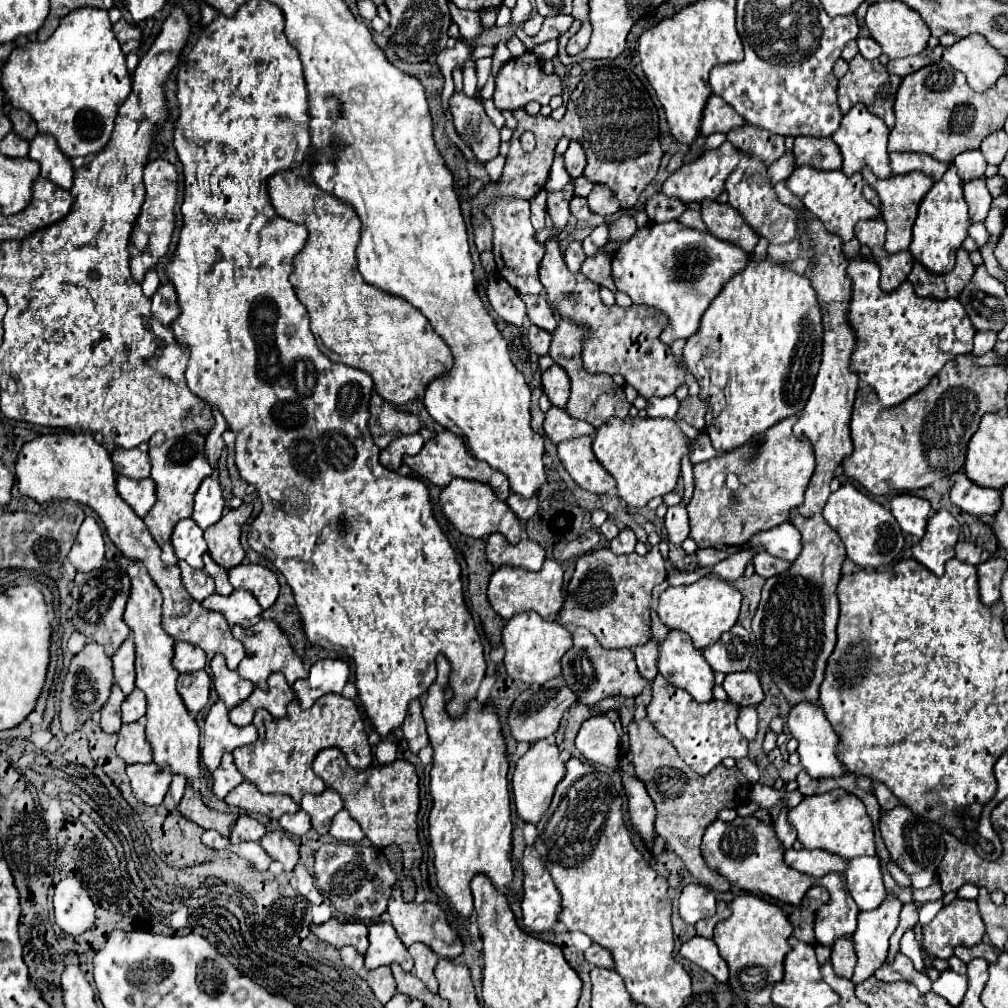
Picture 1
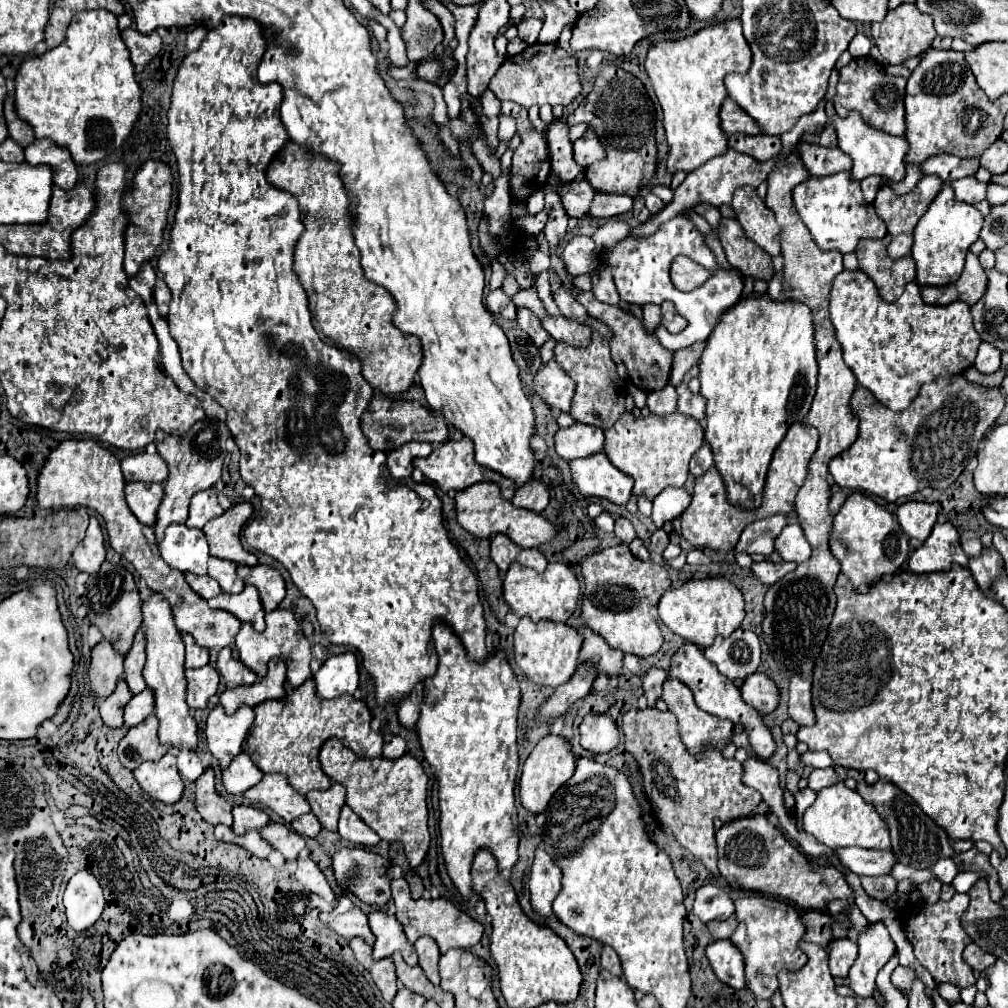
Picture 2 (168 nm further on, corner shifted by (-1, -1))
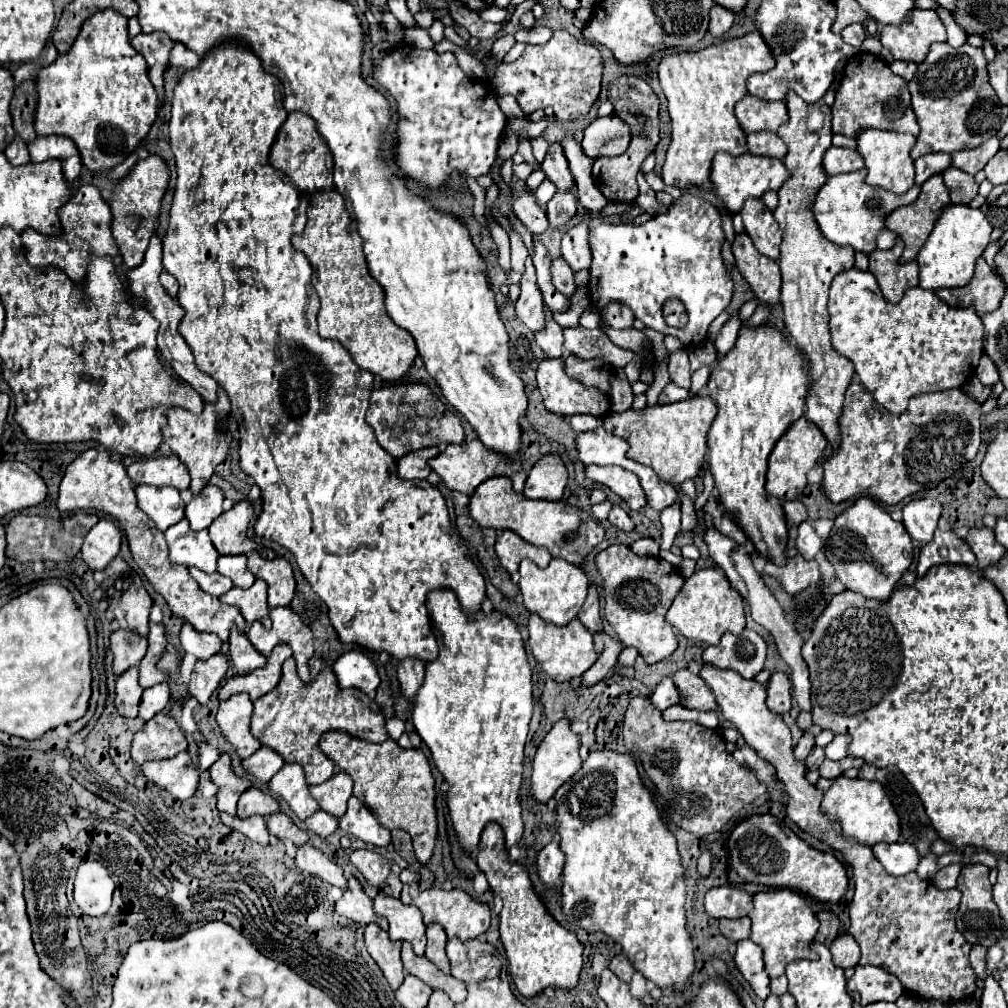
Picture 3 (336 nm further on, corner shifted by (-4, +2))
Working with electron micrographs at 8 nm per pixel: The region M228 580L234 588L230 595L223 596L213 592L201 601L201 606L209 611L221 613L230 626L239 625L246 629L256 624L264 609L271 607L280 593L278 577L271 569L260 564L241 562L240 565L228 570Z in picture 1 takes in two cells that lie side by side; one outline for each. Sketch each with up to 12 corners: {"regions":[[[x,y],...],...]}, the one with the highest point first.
{"regions":[[[260,564],[228,570],[234,589],[246,589],[263,609],[280,593],[278,577]],[[246,589],[201,601],[221,613],[228,625],[243,629],[260,620],[264,609]]]}

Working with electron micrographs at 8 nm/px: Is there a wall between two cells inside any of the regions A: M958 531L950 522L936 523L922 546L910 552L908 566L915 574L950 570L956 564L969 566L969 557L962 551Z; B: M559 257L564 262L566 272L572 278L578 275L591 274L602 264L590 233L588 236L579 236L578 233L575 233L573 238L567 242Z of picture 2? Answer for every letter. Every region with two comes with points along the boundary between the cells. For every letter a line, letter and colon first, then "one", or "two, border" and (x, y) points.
A: one
B: one

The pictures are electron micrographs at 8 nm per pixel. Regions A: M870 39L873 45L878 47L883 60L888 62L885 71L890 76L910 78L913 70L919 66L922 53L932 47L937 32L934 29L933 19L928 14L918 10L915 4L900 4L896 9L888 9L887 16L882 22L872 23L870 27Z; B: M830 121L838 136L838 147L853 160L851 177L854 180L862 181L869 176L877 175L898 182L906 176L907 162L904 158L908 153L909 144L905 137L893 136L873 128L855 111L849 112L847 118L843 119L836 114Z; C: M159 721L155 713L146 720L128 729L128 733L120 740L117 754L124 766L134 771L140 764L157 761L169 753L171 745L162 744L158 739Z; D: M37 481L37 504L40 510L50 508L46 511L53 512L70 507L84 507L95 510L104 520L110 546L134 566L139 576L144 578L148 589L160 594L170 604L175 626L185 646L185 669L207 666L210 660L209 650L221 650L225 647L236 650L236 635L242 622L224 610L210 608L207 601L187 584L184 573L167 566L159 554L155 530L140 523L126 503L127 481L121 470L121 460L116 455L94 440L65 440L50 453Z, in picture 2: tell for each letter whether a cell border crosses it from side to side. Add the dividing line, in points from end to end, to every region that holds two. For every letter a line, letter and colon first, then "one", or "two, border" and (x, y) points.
A: two, border (920, 57), (916, 55), (900, 63), (890, 63), (888, 65)
B: one
C: one
D: two, border (181, 634), (188, 633), (199, 645), (209, 649)

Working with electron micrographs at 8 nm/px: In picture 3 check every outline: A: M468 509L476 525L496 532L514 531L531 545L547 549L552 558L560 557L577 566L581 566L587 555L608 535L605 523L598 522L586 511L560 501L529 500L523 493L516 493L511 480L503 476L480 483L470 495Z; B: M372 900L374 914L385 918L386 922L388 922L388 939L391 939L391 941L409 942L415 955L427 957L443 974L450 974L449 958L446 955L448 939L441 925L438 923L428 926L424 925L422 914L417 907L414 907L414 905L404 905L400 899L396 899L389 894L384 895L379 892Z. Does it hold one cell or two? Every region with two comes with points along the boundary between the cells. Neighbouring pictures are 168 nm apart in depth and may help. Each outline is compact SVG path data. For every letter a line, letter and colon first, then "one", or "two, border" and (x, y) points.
A: one
B: two, border (426, 926), (425, 941), (424, 955)

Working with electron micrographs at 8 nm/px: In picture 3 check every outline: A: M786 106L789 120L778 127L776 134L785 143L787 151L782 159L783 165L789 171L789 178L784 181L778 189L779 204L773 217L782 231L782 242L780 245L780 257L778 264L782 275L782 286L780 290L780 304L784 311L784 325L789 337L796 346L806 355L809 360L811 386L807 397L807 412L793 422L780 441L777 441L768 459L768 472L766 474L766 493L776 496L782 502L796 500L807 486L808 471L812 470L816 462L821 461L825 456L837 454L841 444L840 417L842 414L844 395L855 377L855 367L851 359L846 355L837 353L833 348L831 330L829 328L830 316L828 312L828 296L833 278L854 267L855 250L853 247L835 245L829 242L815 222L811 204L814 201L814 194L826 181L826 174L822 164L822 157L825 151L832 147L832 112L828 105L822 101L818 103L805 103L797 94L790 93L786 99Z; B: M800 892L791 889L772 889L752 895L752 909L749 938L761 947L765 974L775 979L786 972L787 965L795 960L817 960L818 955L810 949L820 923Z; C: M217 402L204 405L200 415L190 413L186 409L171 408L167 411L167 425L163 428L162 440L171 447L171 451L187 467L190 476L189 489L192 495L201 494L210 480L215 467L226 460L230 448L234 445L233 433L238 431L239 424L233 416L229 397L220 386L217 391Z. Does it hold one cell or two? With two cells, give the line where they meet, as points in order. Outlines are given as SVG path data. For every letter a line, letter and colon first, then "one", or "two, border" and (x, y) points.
A: two, border (805, 414), (821, 431), (827, 441), (825, 455)
B: one
C: one

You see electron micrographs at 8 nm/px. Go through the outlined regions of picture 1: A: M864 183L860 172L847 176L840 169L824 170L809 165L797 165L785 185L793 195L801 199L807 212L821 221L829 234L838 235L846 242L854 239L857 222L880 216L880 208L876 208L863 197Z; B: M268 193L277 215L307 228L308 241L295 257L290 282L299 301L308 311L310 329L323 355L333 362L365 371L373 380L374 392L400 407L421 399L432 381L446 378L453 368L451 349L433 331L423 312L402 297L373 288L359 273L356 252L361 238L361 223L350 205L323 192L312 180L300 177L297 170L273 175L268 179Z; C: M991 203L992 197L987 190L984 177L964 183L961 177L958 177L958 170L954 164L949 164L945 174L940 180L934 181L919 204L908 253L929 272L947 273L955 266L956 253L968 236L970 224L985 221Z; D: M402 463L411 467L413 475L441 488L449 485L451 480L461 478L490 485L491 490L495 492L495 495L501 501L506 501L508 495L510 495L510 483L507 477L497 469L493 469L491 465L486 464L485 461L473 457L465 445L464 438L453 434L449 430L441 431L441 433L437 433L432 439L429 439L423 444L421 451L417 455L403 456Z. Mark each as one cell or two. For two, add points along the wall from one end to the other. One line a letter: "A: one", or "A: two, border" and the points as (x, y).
A: one
B: one
C: two, border (964, 183), (962, 185), (962, 193), (967, 205), (970, 223)
D: one

